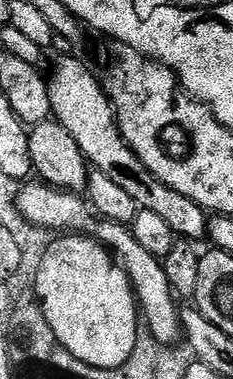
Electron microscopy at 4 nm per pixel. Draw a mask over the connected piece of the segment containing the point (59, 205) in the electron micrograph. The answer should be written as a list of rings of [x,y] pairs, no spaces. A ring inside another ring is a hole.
[[[41,182],[26,183],[19,191],[17,197],[17,208],[30,225],[40,227],[44,230],[59,230],[58,232],[84,232],[94,234],[94,237],[120,259],[119,262],[129,281],[133,285],[134,296],[137,297],[138,309],[141,311],[142,319],[147,321],[151,333],[155,336],[160,347],[175,343],[183,334],[181,326],[180,309],[176,293],[167,279],[164,263],[144,249],[132,231],[123,224],[111,223],[110,220],[98,221],[96,215],[91,211],[90,205],[76,193],[61,191],[48,184]]]

